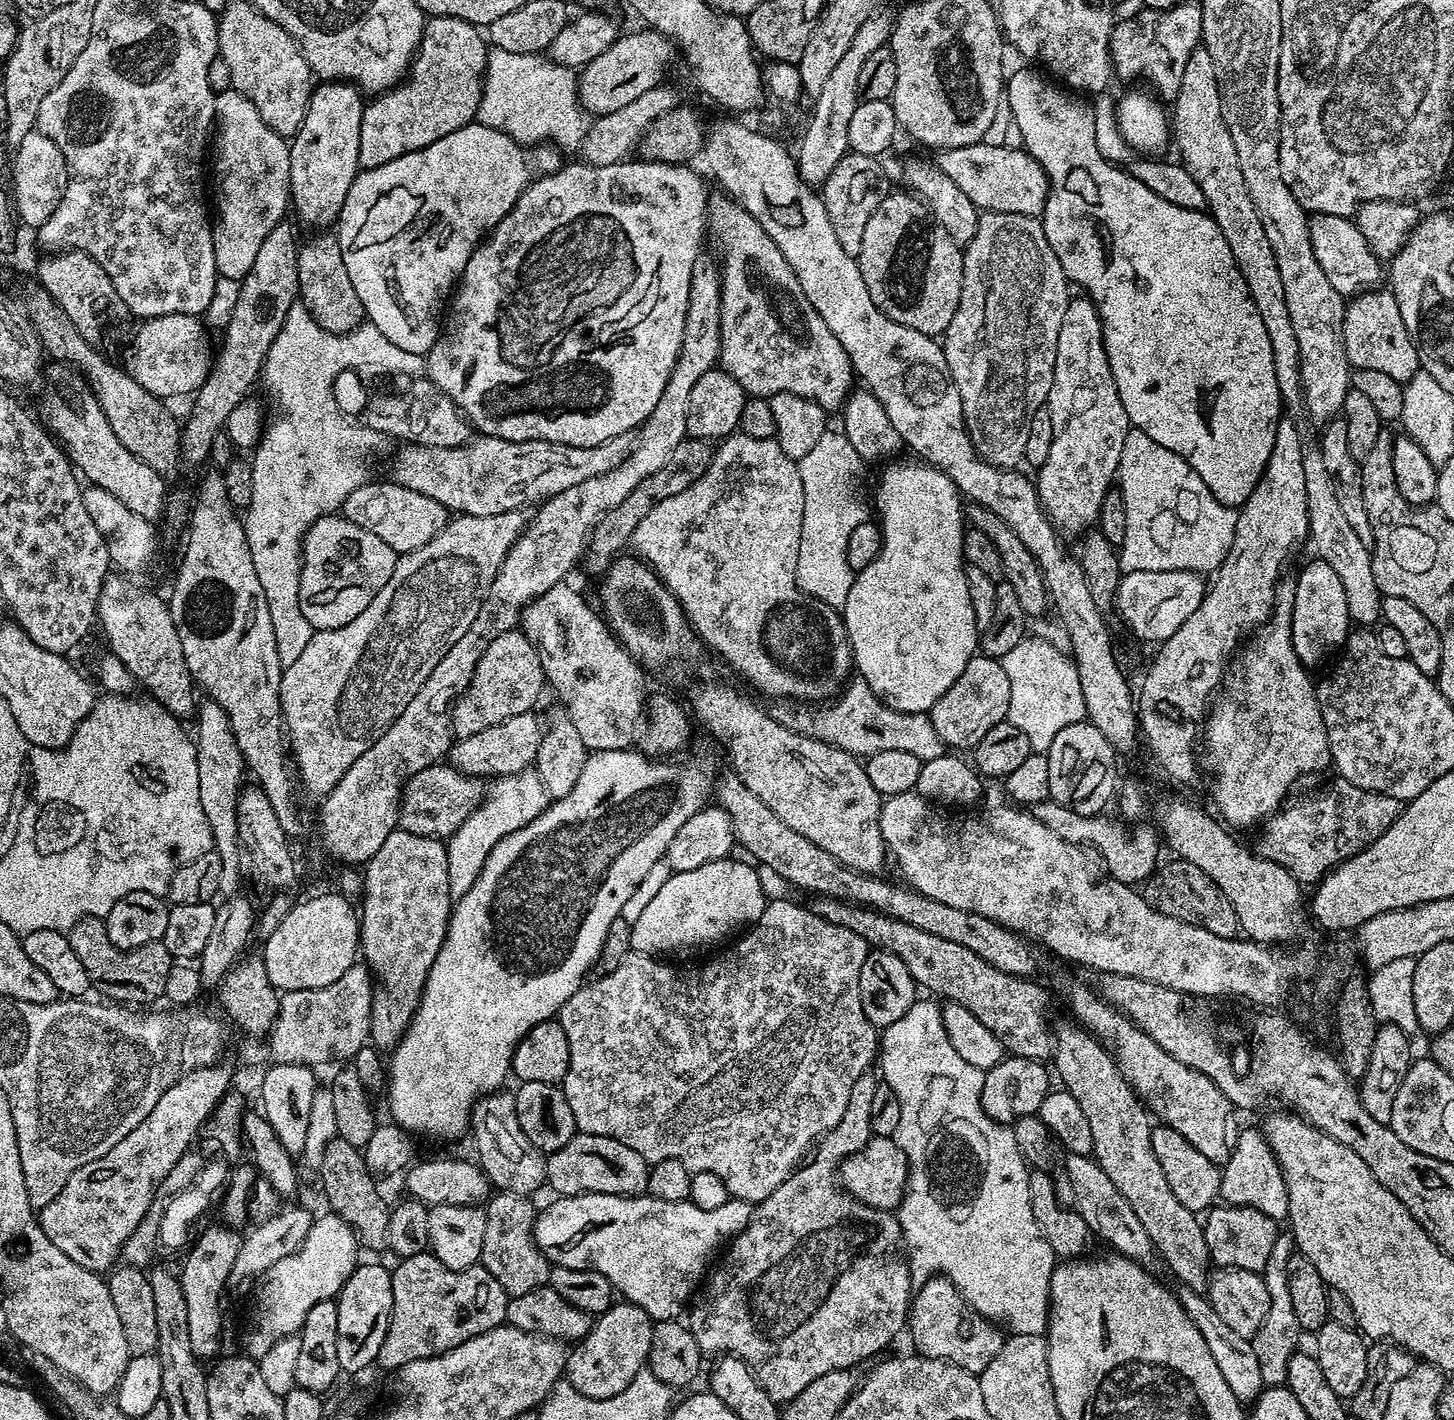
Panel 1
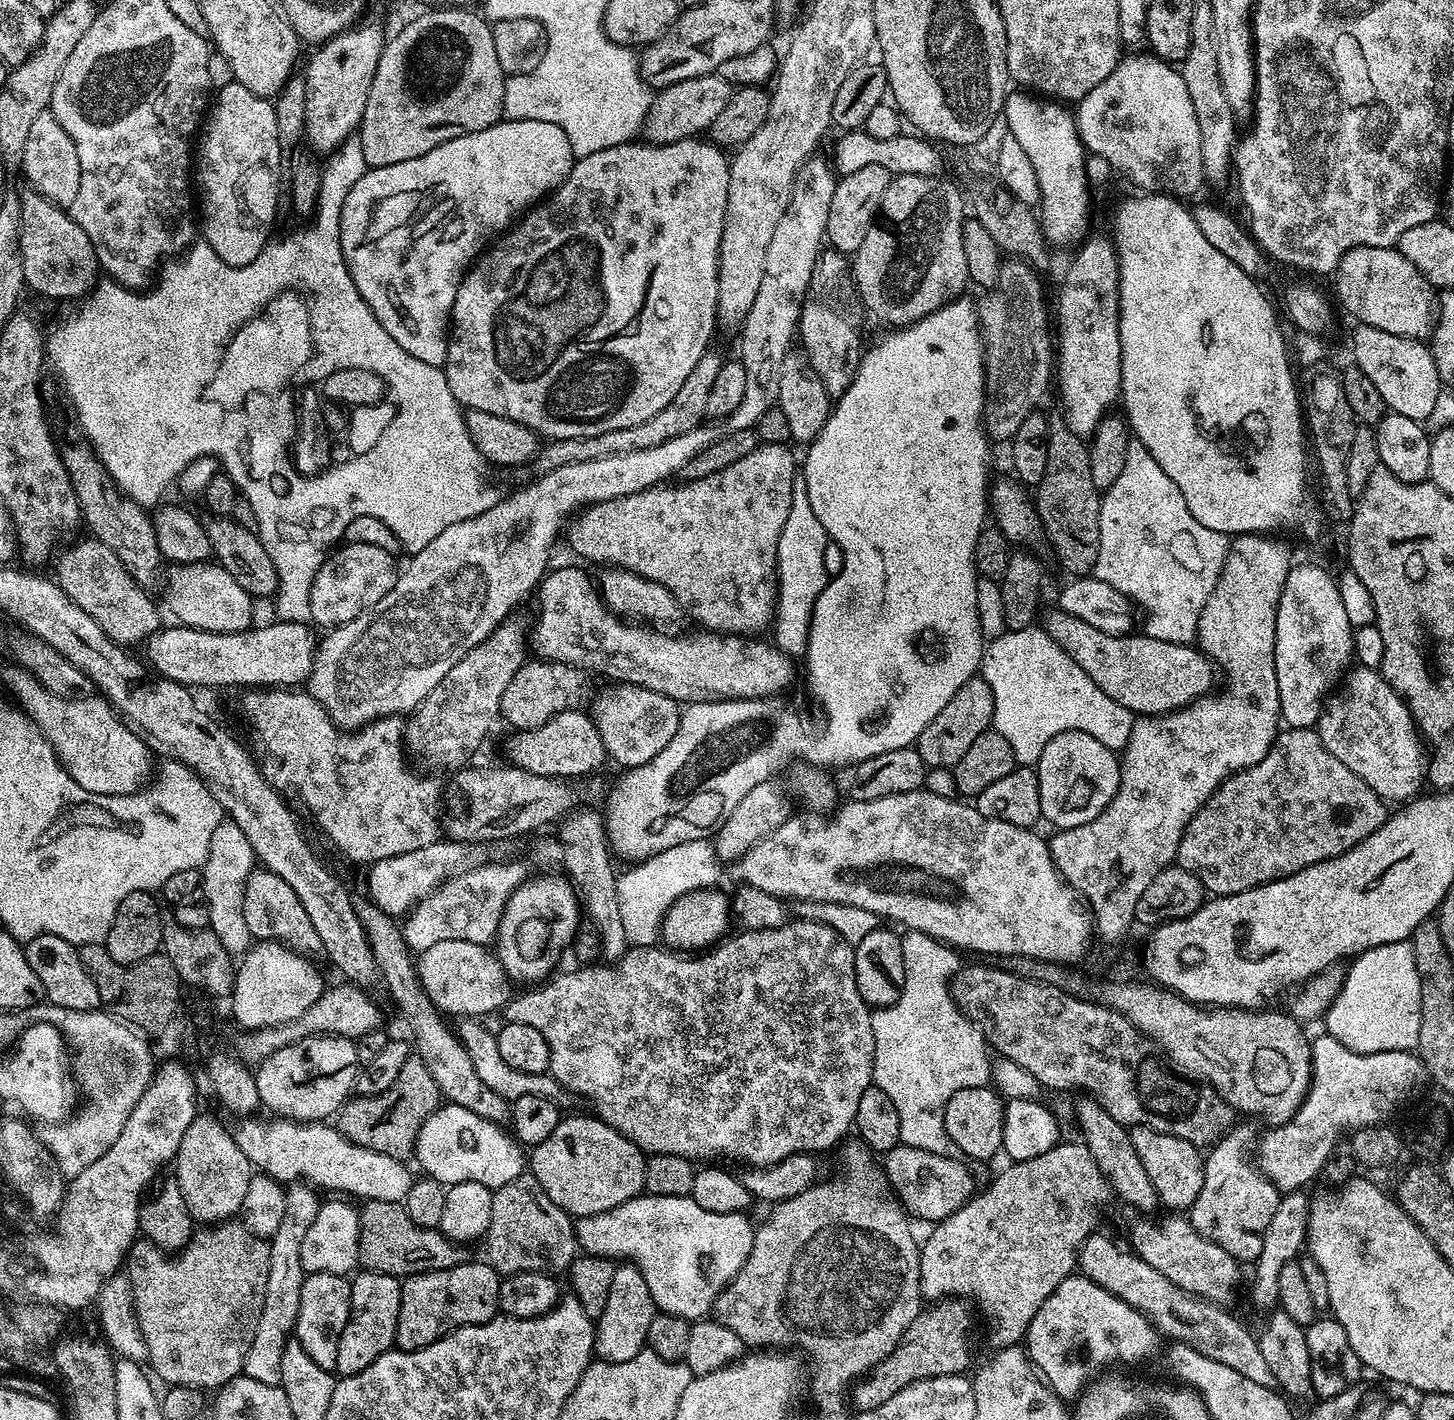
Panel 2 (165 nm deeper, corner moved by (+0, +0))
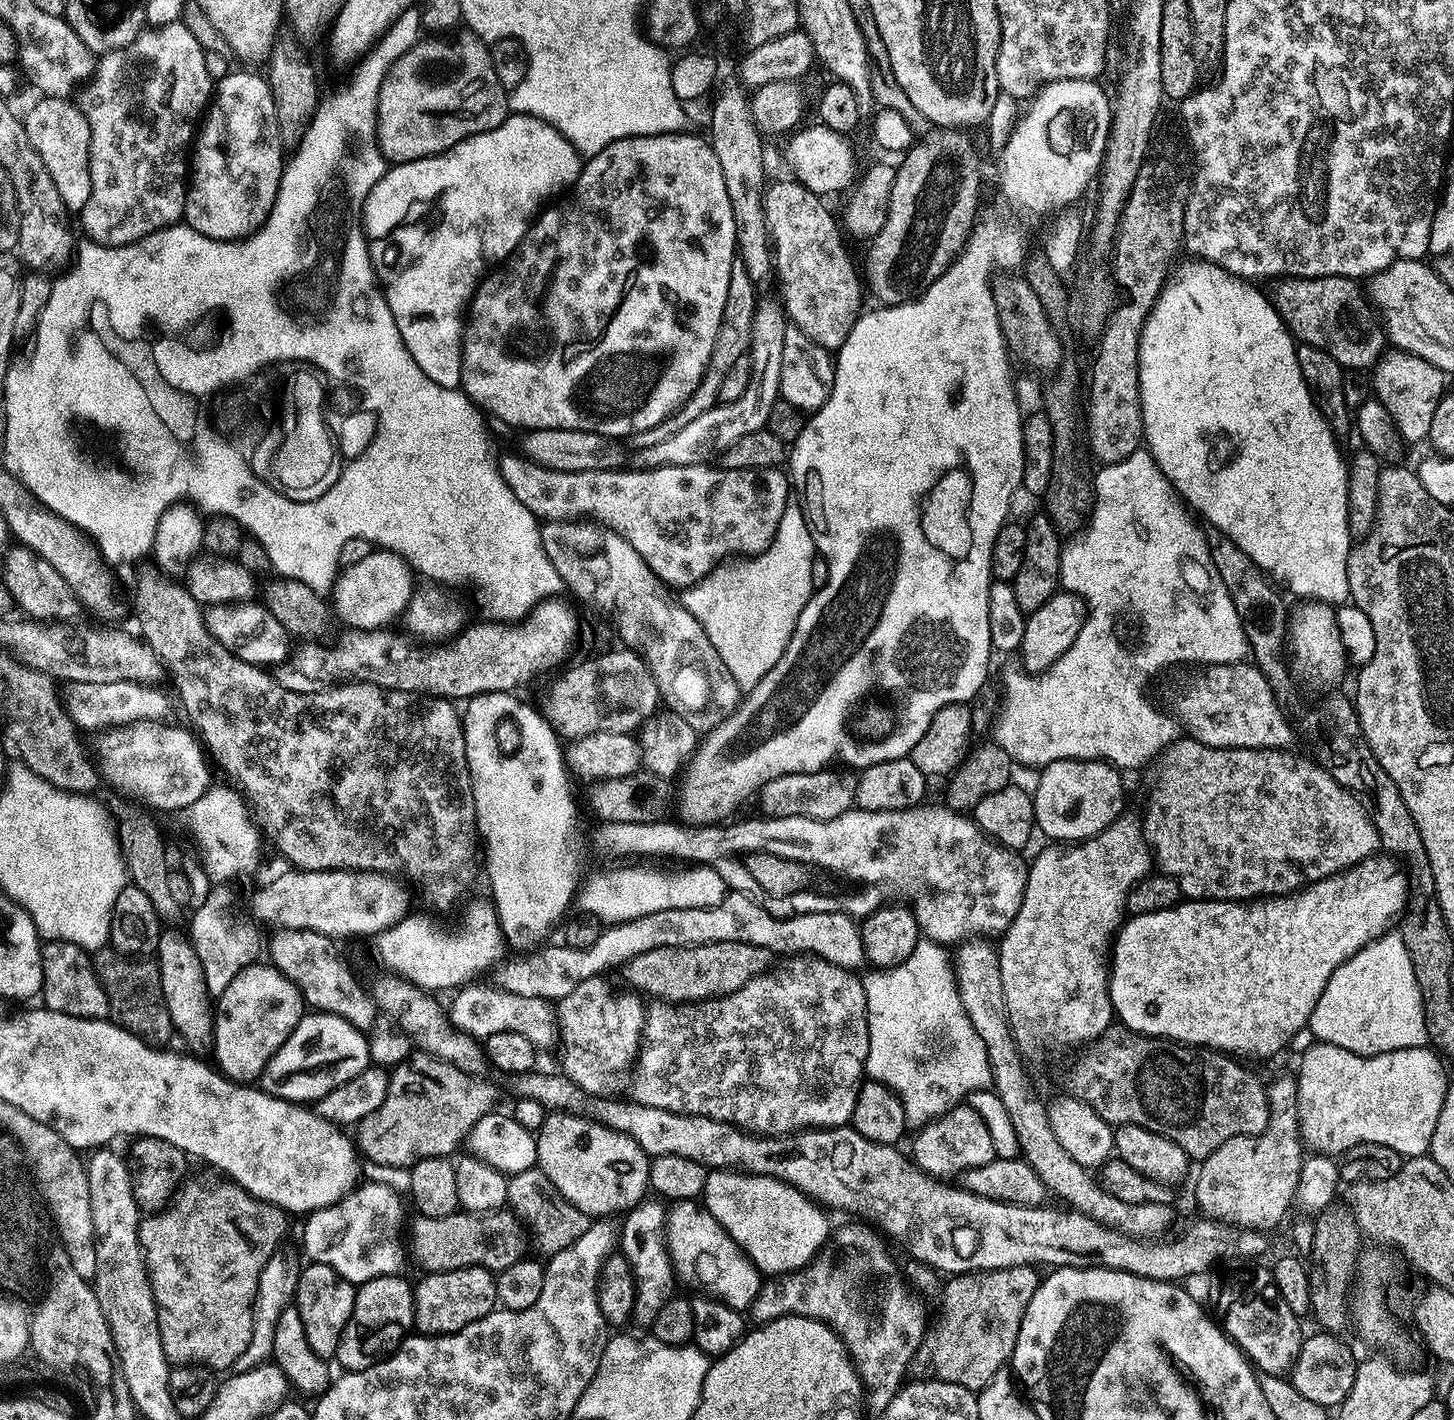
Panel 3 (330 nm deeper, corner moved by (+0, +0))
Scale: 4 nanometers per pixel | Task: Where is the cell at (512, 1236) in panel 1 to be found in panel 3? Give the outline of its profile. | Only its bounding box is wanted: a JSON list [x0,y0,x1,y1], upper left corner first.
[507,1166,590,1257]

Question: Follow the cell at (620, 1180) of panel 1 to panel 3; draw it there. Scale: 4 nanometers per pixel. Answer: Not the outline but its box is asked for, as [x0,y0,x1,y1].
[534,1110,650,1218]

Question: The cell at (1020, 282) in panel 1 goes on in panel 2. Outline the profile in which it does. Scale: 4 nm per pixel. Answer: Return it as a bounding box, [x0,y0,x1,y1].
[978,258,1054,441]

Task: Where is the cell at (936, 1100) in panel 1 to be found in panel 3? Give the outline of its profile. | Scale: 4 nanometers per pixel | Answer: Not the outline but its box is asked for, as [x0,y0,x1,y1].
[863,938,992,1130]

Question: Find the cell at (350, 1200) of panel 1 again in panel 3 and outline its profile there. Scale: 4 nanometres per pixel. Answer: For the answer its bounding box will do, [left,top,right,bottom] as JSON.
[410,1210,526,1274]

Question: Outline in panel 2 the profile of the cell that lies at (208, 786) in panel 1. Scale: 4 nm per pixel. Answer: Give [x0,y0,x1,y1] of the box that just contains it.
[202,819,257,954]

